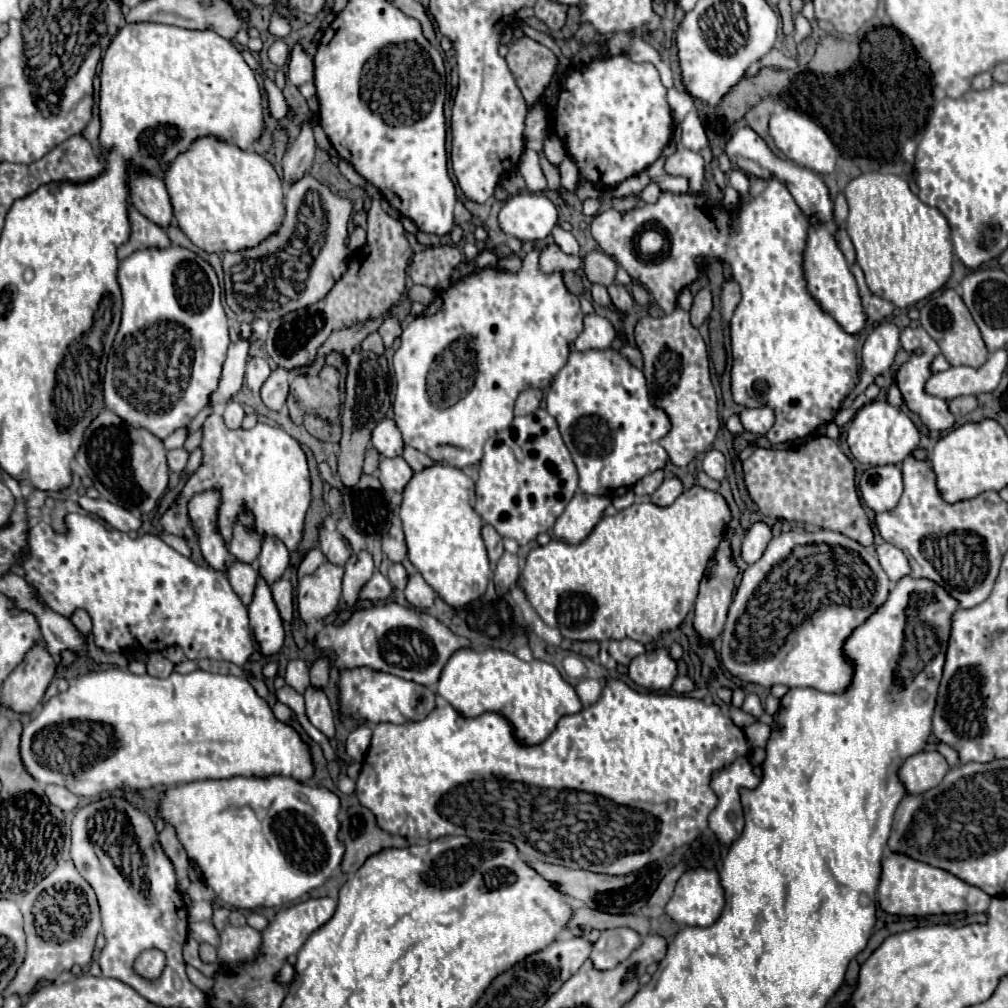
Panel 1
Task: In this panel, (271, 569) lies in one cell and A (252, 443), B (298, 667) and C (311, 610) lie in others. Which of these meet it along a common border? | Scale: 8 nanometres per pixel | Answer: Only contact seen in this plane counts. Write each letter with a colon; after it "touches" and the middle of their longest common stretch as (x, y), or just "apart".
A: touches (279, 539)
B: apart
C: apart

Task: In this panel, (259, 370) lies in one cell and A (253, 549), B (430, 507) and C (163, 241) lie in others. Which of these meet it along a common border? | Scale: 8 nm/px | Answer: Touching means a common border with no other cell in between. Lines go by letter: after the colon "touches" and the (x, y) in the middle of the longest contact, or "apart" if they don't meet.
A: apart
B: apart
C: apart

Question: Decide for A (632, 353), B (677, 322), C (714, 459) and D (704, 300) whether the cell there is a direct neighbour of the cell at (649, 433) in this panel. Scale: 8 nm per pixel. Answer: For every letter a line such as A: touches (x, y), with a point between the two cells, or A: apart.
A: touches (629, 361)
B: touches (663, 411)
C: apart
D: apart

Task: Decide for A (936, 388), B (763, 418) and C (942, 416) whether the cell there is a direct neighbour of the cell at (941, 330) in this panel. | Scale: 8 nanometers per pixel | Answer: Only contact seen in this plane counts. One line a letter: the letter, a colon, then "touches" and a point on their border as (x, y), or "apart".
A: touches (972, 366)
B: apart
C: touches (935, 341)

